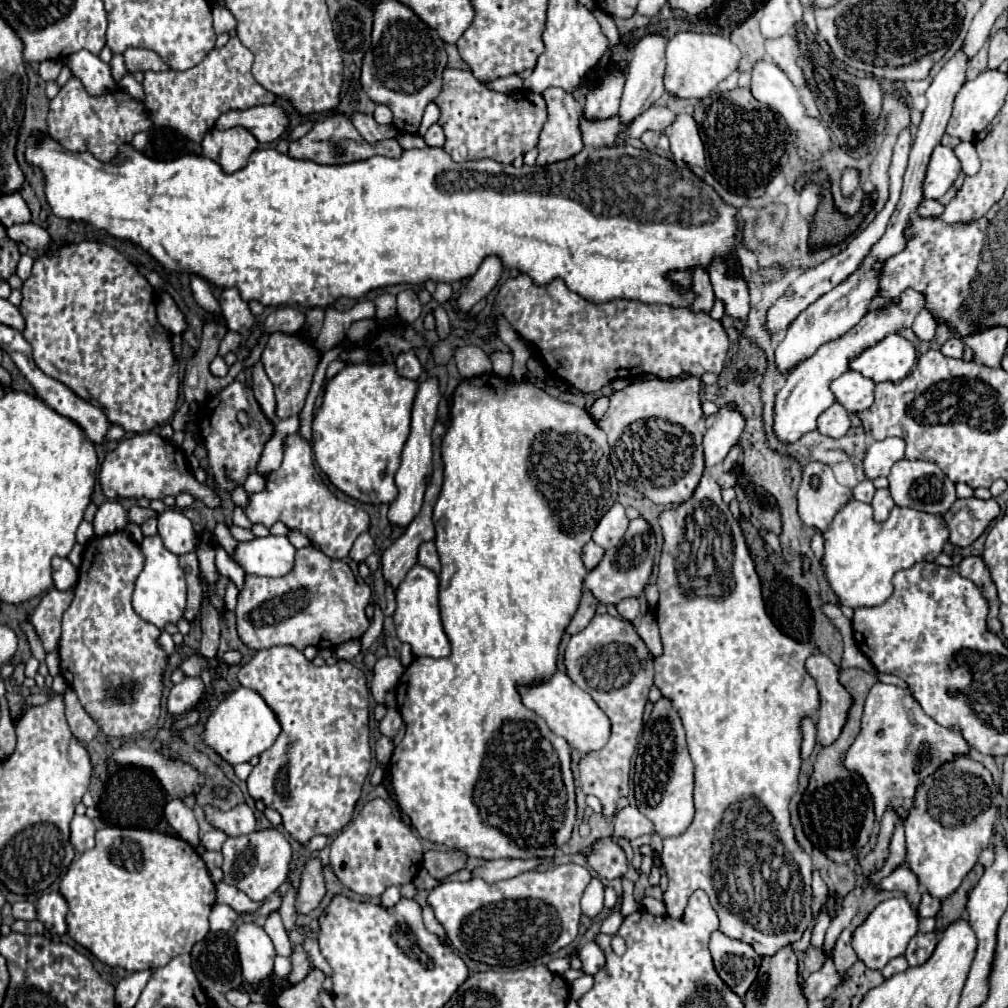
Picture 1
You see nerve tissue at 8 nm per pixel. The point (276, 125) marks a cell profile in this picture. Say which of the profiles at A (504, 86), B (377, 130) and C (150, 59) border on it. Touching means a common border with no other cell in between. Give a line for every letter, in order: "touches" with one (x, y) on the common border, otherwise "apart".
A: apart
B: apart
C: apart

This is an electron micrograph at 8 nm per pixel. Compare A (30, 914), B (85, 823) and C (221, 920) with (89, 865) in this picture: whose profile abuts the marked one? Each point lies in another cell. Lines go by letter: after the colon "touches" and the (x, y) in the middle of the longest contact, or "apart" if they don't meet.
A: apart
B: touches (94, 844)
C: touches (208, 917)

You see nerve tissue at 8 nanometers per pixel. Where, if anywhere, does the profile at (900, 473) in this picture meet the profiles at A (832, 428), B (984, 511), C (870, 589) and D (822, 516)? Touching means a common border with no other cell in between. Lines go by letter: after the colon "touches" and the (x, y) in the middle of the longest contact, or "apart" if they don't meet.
A: apart
B: touches (949, 507)
C: touches (918, 510)
D: apart

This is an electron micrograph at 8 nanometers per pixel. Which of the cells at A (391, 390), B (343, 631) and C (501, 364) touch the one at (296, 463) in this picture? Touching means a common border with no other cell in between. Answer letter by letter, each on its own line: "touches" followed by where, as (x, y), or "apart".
A: touches (312, 451)
B: touches (328, 555)
C: apart

